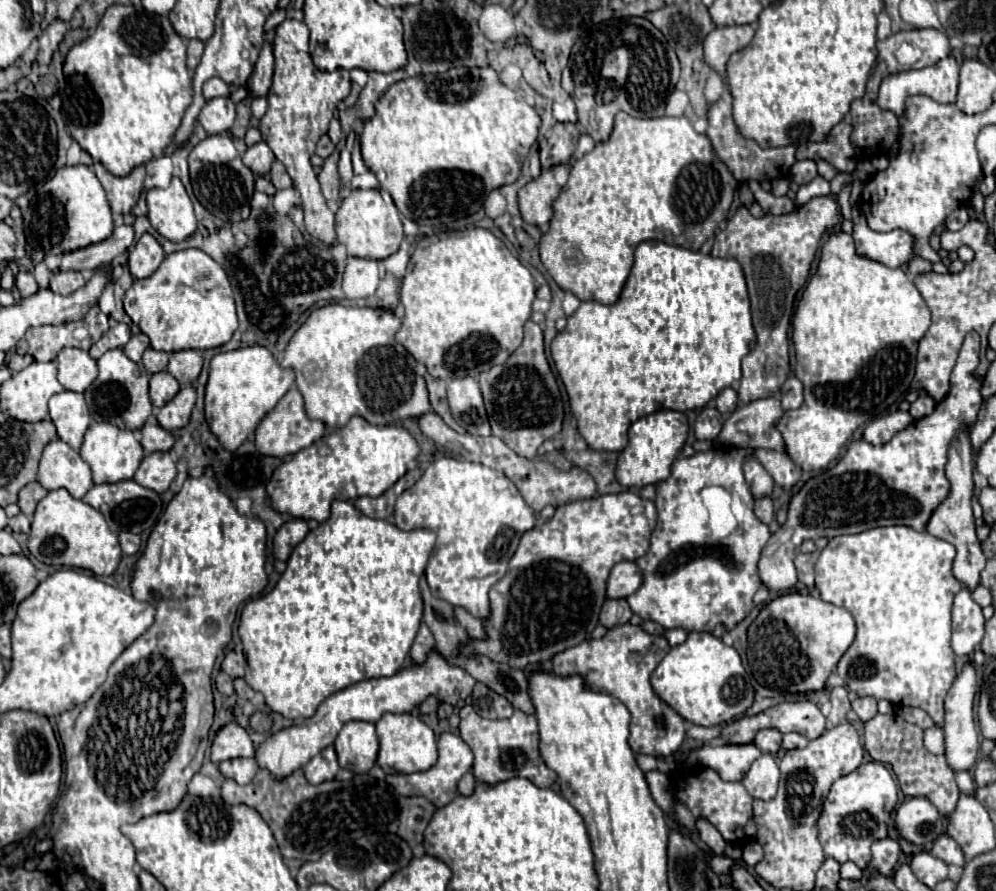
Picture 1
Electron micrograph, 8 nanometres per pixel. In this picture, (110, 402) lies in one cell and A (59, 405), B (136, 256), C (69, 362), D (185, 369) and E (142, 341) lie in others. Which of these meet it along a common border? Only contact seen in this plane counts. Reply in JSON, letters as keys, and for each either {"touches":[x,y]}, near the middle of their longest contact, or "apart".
{"A":{"touches":[87,407]},"B":"apart","C":{"touches":[95,378]},"D":"apart","E":{"touches":[130,358]}}

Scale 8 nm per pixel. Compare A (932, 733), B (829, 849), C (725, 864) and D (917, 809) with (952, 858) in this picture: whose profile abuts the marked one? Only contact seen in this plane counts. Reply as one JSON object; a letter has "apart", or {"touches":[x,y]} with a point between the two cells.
{"A":"apart","B":"apart","C":"apart","D":{"touches":[938,837]}}

